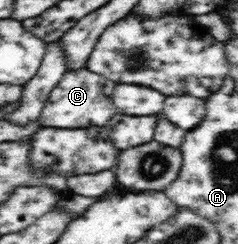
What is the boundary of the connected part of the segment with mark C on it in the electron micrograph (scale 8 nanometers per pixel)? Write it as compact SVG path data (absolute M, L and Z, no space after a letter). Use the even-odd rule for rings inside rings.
M73 69L61 77L61 81L52 88L49 98L44 103L41 115L38 117L41 127L56 127L59 129L77 129L107 125L109 119L117 113L113 107L111 95L115 89L114 81L105 79L102 75L83 69Z

